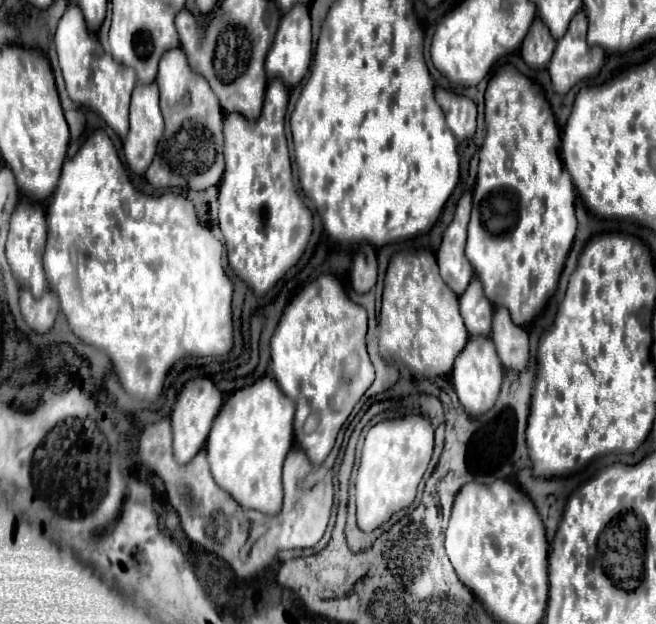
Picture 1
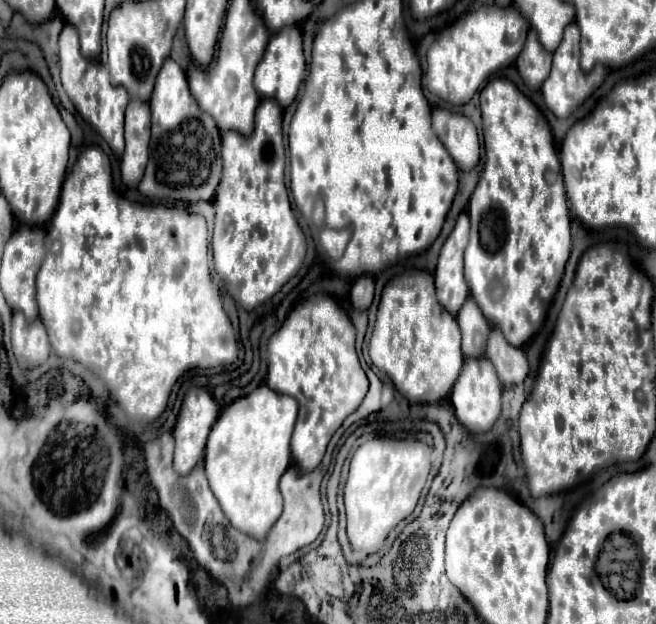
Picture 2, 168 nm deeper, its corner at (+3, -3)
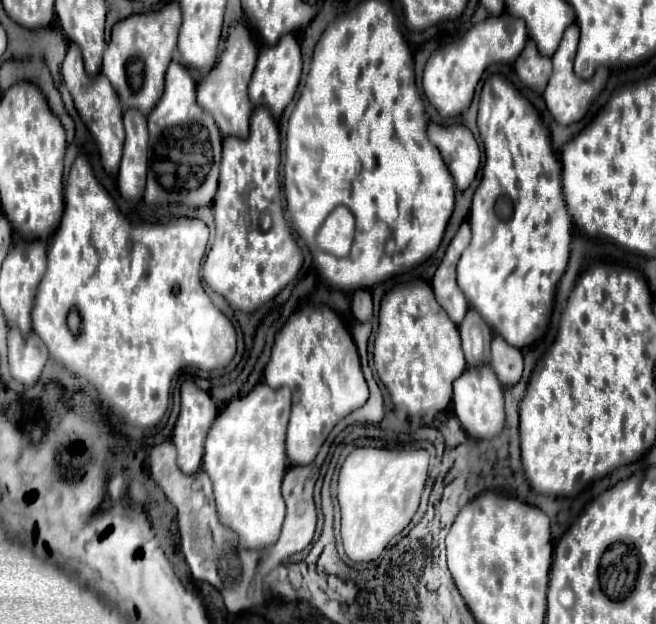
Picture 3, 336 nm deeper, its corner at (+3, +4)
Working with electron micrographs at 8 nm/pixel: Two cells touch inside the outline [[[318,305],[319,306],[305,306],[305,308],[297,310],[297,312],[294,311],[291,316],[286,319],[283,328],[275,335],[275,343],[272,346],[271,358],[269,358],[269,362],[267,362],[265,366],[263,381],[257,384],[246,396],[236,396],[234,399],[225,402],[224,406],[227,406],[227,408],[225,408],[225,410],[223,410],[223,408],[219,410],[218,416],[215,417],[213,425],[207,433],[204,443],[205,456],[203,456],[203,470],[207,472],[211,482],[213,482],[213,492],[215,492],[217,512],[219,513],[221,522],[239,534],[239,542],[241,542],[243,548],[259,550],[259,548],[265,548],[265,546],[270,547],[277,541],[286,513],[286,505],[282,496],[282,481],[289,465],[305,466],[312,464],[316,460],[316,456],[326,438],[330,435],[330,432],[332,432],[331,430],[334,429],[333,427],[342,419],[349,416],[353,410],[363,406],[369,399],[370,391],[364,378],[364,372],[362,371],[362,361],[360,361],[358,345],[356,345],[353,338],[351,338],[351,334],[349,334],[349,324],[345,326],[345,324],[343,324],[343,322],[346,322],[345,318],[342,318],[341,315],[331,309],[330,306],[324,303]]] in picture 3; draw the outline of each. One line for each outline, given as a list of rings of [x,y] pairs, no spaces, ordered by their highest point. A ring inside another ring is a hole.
[[[326,304],[305,306],[293,312],[285,325],[275,335],[273,350],[265,366],[263,381],[273,389],[288,386],[292,392],[292,408],[286,430],[286,454],[289,465],[305,466],[312,464],[331,430],[353,410],[363,406],[369,399],[370,391],[362,371],[362,361],[358,345],[349,334],[349,324],[345,318]]]
[[[261,381],[246,396],[236,396],[224,406],[207,433],[203,470],[213,482],[220,520],[239,534],[241,546],[270,547],[281,533],[286,513],[282,481],[289,467],[286,430],[292,392],[288,386],[273,389]]]

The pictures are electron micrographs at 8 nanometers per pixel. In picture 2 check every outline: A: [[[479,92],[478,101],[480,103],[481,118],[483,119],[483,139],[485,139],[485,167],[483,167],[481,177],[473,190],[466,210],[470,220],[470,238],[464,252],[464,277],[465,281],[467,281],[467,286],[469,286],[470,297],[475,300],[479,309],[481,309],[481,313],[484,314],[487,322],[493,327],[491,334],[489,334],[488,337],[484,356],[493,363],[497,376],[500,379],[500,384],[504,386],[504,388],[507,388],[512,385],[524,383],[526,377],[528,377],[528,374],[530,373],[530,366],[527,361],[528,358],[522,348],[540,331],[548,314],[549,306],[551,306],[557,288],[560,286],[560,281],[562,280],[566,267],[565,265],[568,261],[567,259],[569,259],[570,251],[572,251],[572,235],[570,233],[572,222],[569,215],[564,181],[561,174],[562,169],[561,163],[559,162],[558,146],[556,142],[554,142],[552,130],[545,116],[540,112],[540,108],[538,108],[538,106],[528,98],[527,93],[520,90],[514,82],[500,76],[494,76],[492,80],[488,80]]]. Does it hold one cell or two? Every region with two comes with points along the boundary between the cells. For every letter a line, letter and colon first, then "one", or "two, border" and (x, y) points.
A: two, border (493, 327), (496, 326), (510, 344), (521, 348)

